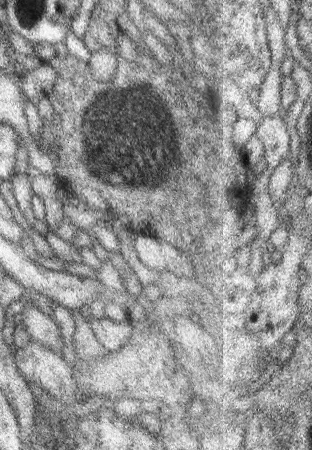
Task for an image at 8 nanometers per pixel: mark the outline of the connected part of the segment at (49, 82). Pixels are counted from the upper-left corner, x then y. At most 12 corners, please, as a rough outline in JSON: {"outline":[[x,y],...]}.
{"outline":[[46,63],[19,74],[20,88],[33,105],[53,87],[56,75]]}

